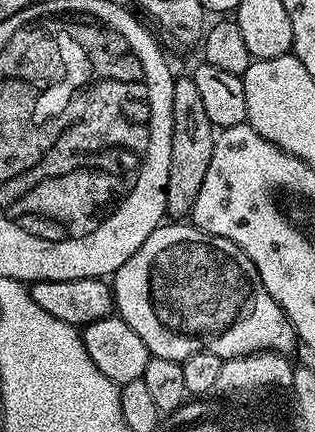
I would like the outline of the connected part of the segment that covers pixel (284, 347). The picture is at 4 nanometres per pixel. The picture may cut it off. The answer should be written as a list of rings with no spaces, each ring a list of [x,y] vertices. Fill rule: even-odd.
[[[190,223],[171,224],[175,225],[157,226],[153,235],[113,275],[117,316],[141,335],[141,343],[145,343],[151,356],[181,363],[189,355],[197,355],[197,351],[213,351],[213,355],[224,359],[268,351],[290,354],[290,349],[297,345],[295,329],[273,295],[265,291],[265,283],[261,283],[261,275],[257,275],[249,255],[237,243],[203,233]]]

